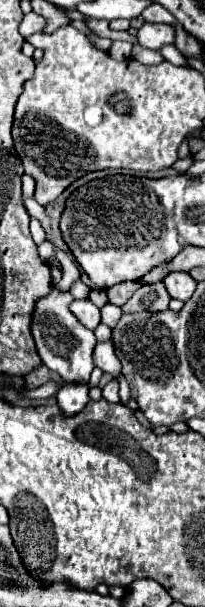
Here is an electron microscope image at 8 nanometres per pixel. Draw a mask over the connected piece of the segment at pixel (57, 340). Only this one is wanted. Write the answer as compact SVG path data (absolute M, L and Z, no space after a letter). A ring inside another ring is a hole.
M52 287L48 297L42 297L34 309L34 319L32 319L32 335L40 353L42 363L56 371L66 385L70 383L88 383L90 373L94 369L92 361L92 351L96 345L94 331L86 329L68 309L70 301L74 297L70 293L60 293L56 287Z

